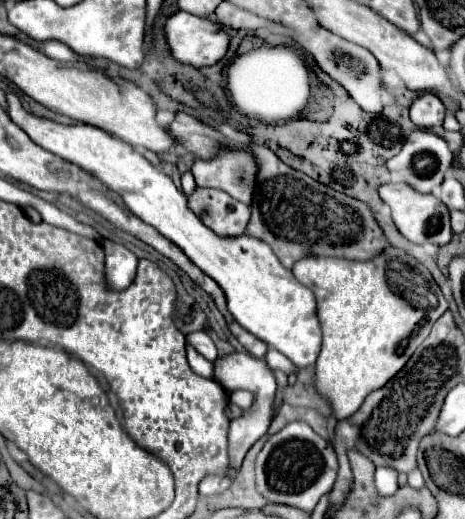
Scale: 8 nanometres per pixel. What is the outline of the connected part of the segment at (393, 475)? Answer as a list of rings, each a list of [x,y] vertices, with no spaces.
[[[377,467],[375,471],[375,485],[379,495],[395,495],[395,491],[399,489],[397,485],[397,471],[389,469],[389,467]]]

